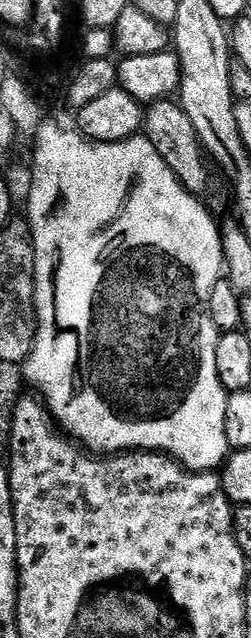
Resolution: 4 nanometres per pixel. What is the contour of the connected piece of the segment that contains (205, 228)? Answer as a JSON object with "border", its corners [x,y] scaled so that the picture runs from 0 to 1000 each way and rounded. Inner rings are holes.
{"border":[[[183,191],[147,207],[147,223],[151,240],[135,245],[135,257],[127,255],[112,350],[120,368],[135,373],[135,484],[151,487],[151,522],[127,555],[96,572],[100,600],[139,602],[167,613],[151,613],[163,625],[211,657],[255,672],[259,682],[363,710],[482,712],[522,705],[578,705],[685,715],[765,740],[853,740],[880,735],[924,704],[892,674],[908,616],[861,586],[861,542],[876,522],[849,508],[837,476],[849,451],[892,433],[884,365],[873,353],[853,353],[833,329],[801,320],[805,313],[741,299],[689,266],[653,254],[653,248],[582,216],[482,219],[458,226],[378,226],[307,205],[259,207],[255,202]],[[279,508],[295,508],[295,514],[311,514],[311,527],[327,527],[327,583],[343,583],[343,596],[327,596],[311,608],[343,614],[343,627],[279,627]],[[359,583],[375,583],[375,602],[406,602],[406,614],[375,614],[375,630],[390,627],[390,621],[406,621],[406,643],[454,646],[450,661],[382,655],[378,636],[359,632]]]}

